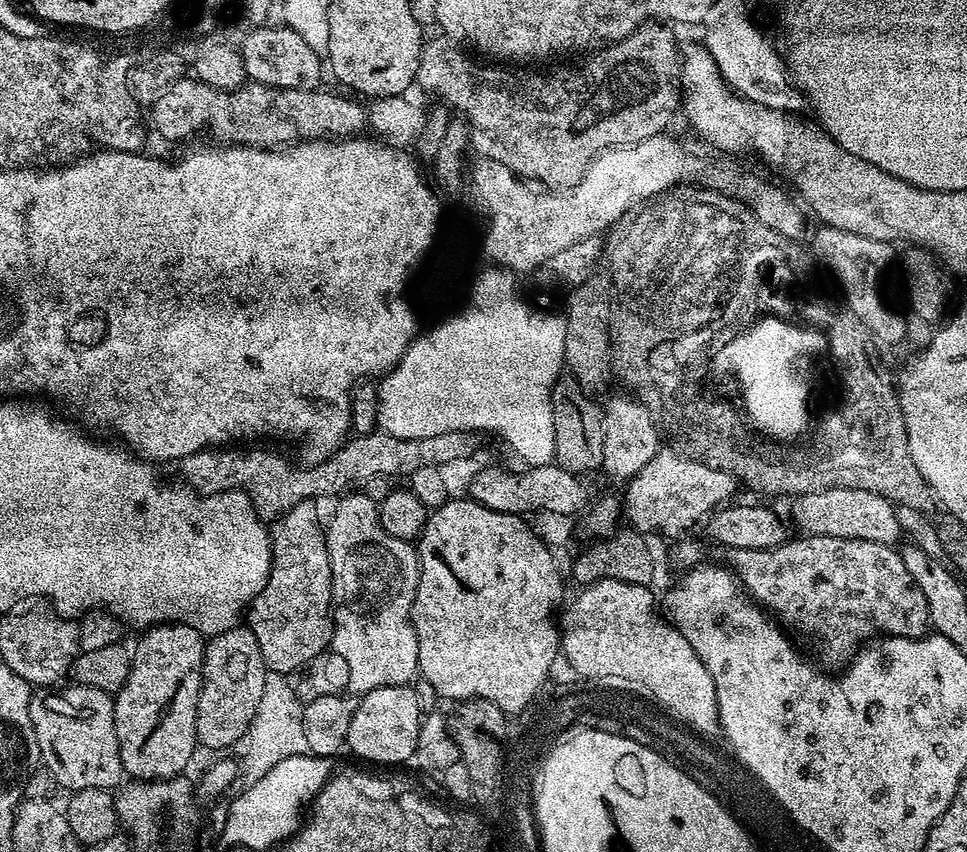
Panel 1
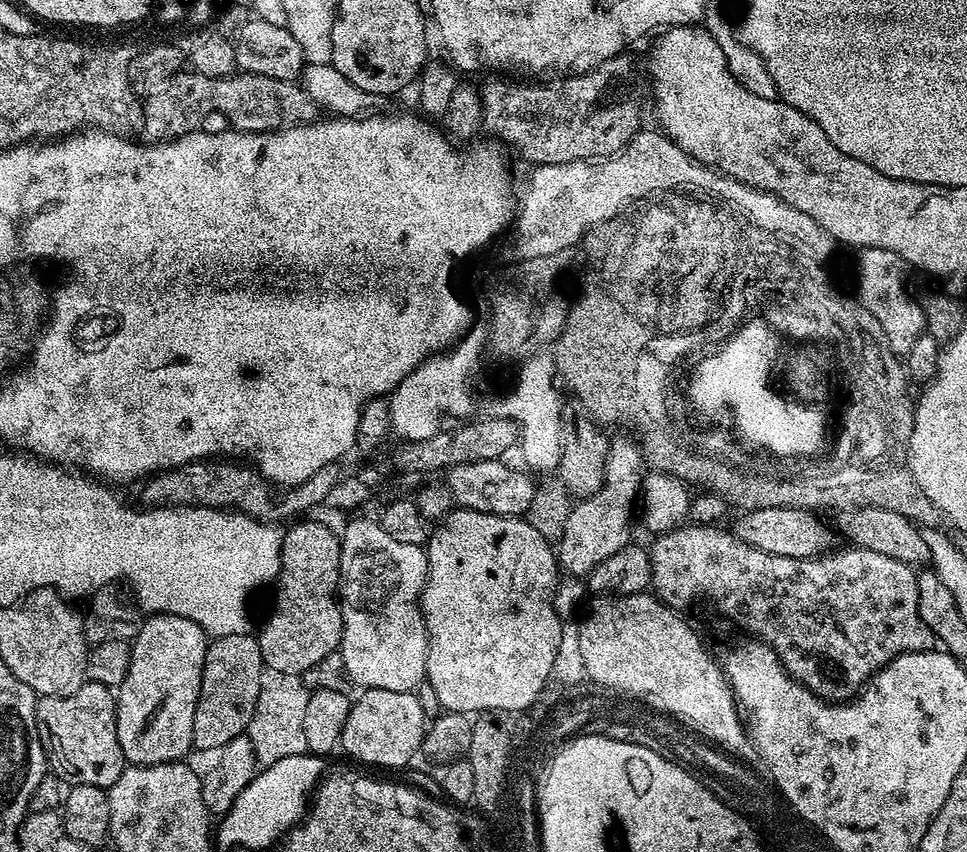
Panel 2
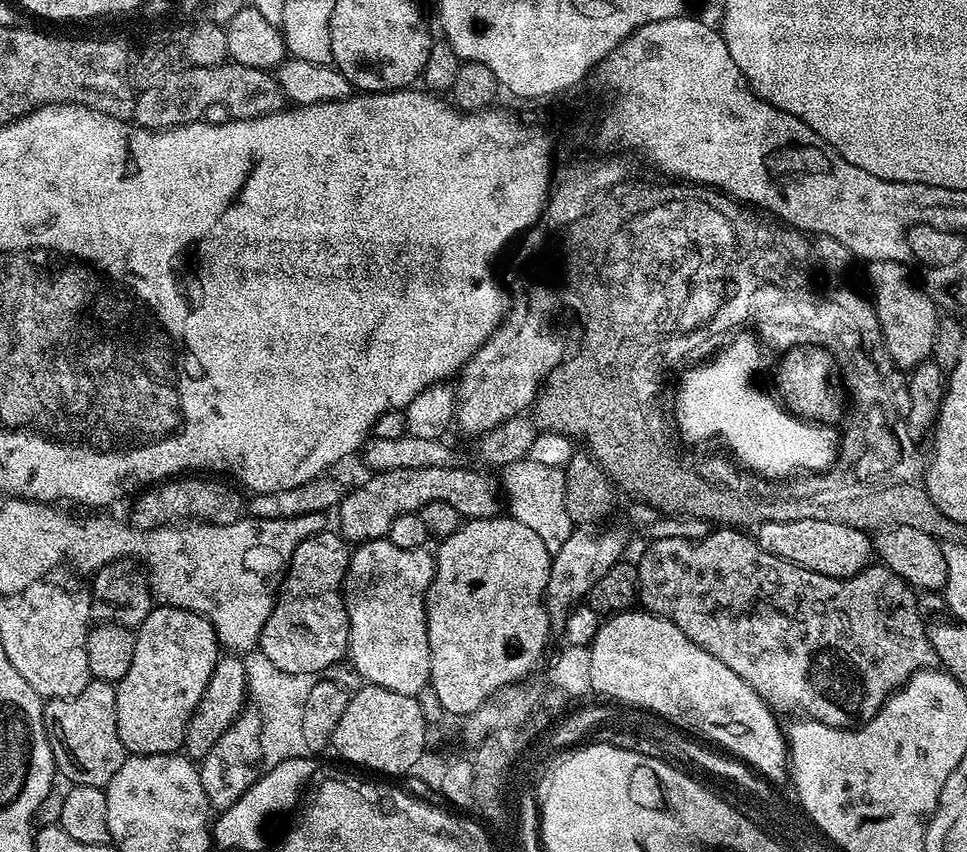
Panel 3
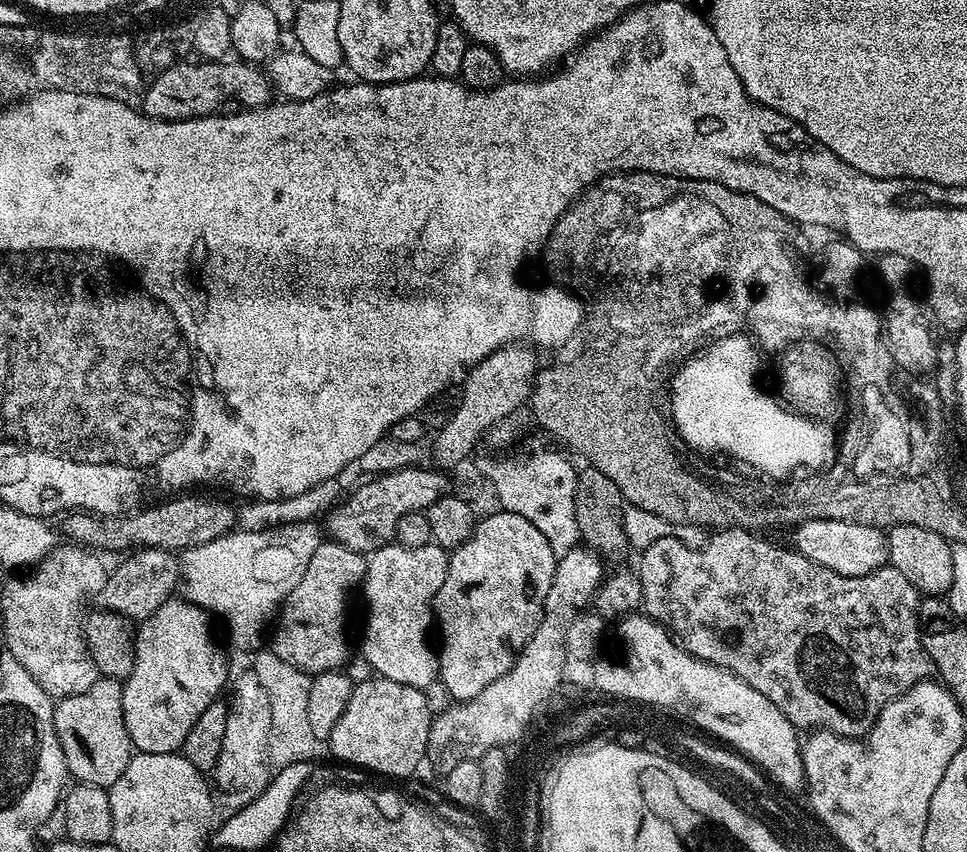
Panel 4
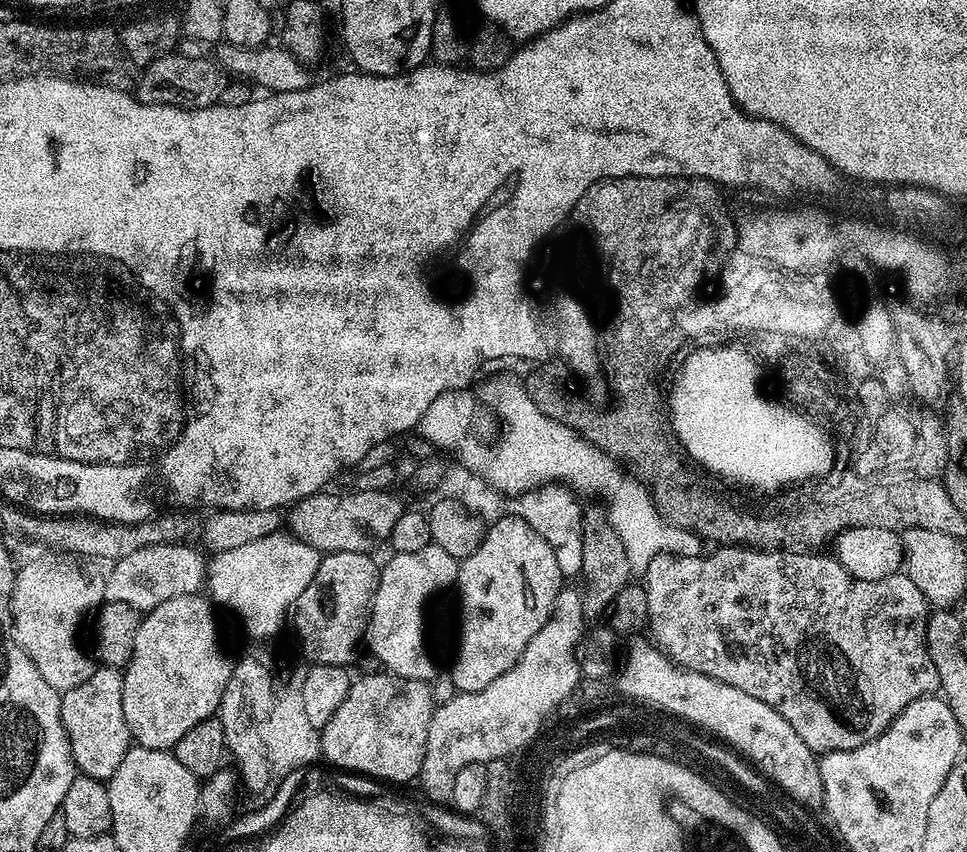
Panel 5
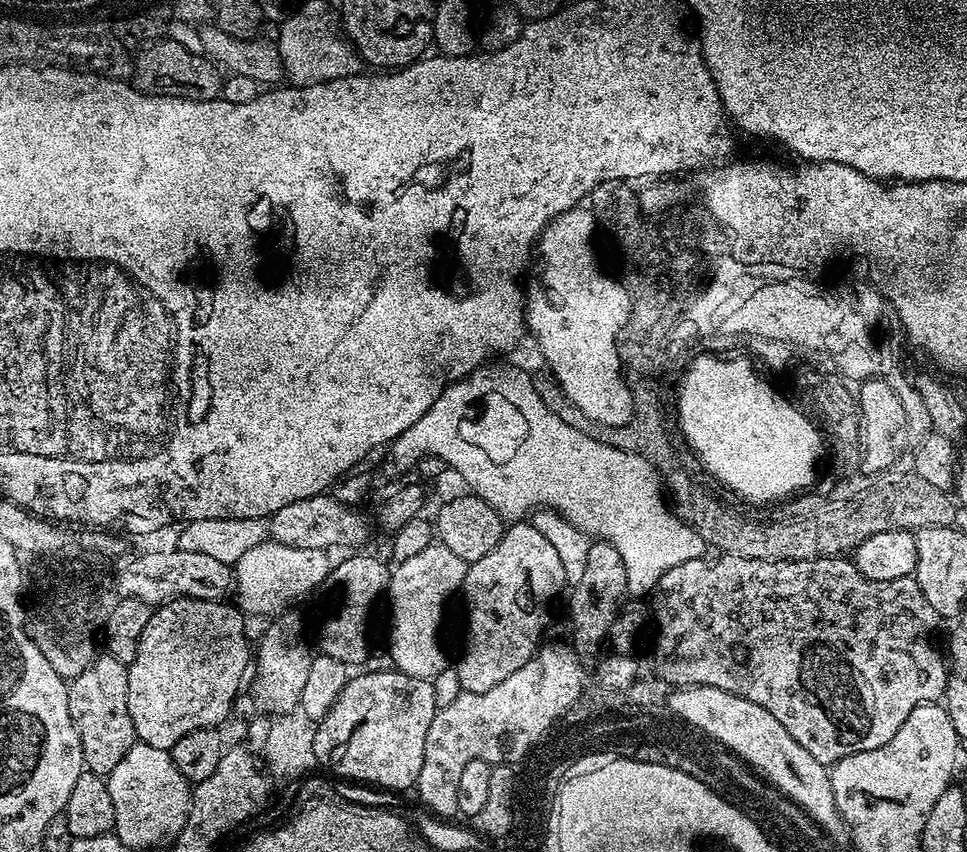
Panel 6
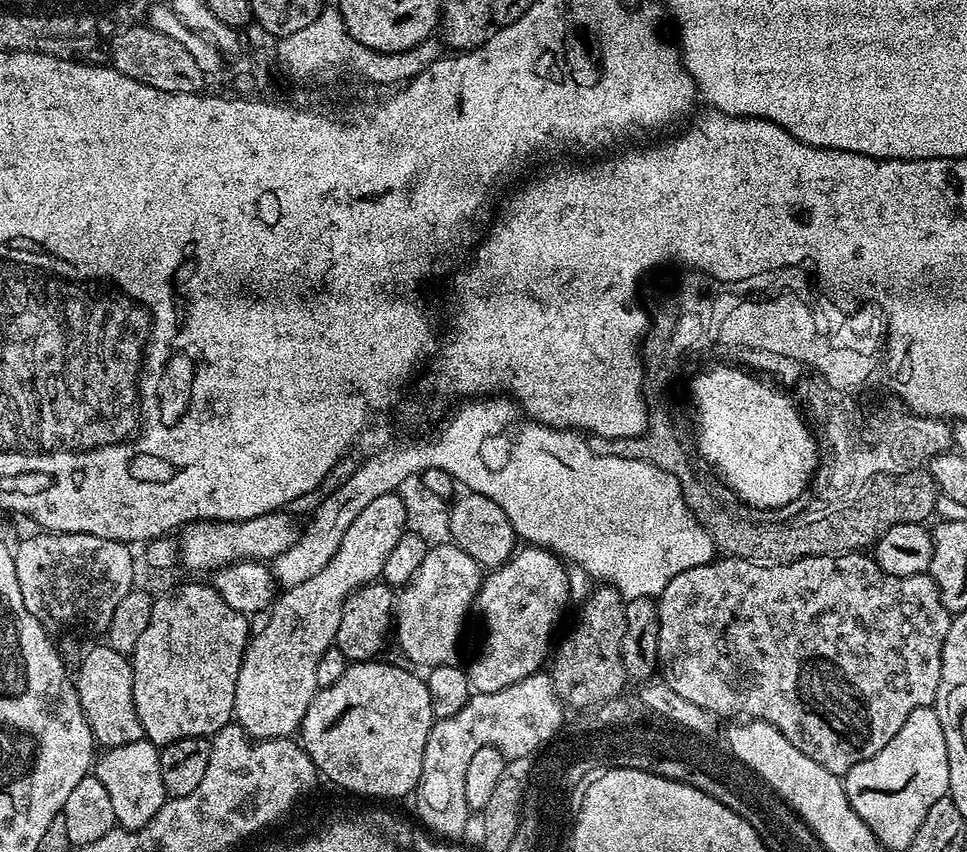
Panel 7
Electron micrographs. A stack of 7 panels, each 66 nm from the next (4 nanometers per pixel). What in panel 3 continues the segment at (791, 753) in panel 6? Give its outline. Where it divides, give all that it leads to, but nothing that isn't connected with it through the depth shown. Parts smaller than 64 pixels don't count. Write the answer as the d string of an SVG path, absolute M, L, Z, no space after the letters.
M647 610L636 611L613 612L603 621L604 631L600 632L596 641L592 660L592 680L595 680L596 688L624 696L628 700L655 705L662 712L671 712L677 720L684 721L687 717L688 723L704 728L709 735L728 744L728 753L742 760L745 765L753 764L765 781L785 776L786 732L782 724L780 728L776 721L777 713L768 701L762 699L741 676L734 674L726 662L702 650L702 646L688 638L674 621Z

